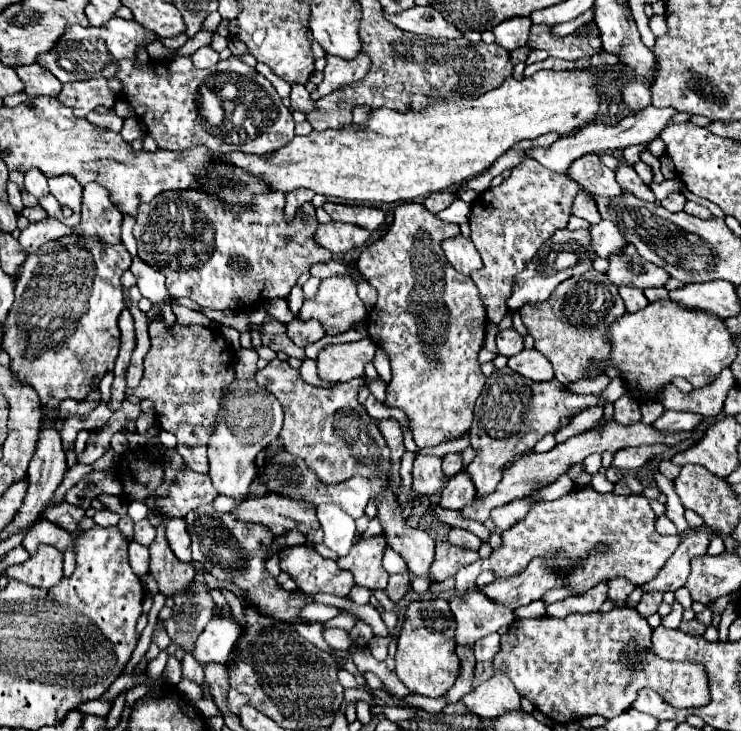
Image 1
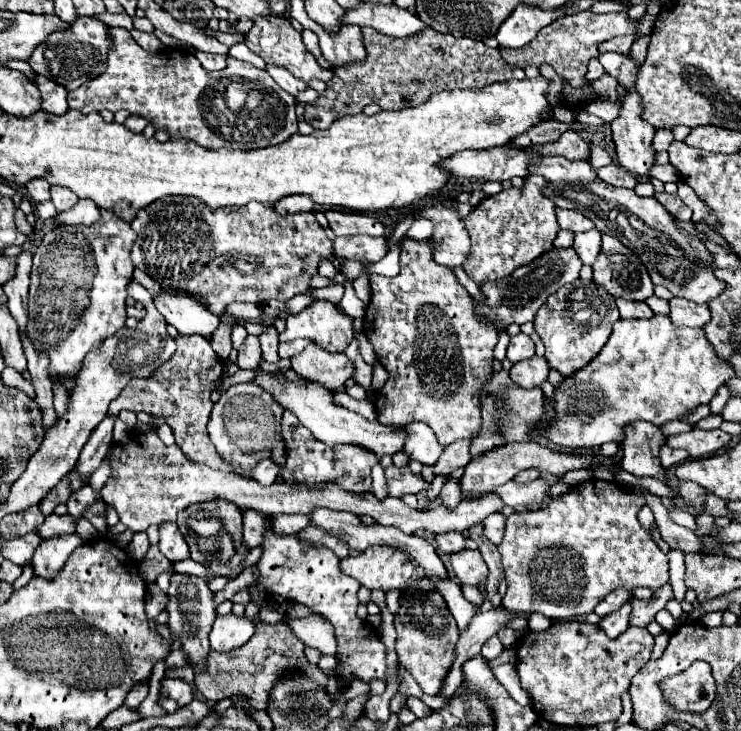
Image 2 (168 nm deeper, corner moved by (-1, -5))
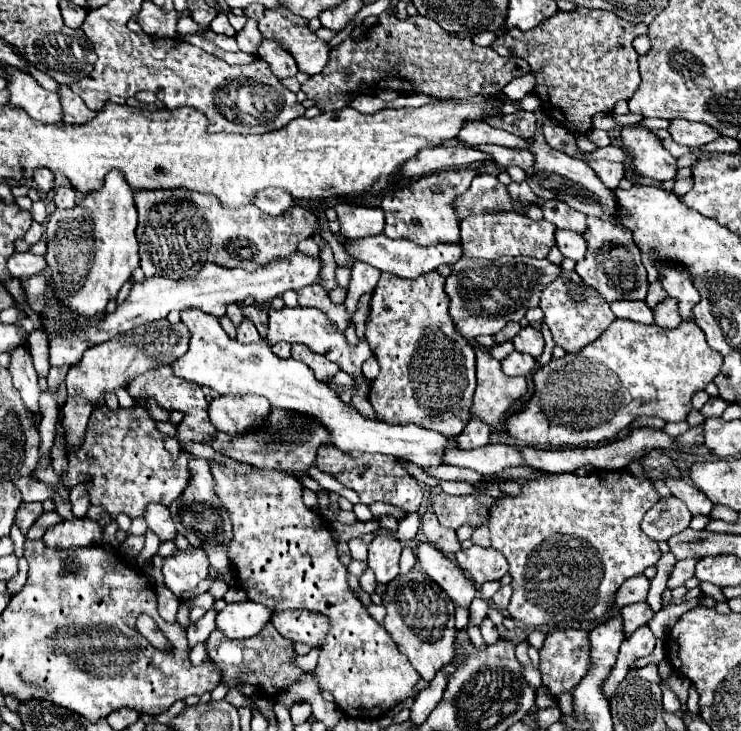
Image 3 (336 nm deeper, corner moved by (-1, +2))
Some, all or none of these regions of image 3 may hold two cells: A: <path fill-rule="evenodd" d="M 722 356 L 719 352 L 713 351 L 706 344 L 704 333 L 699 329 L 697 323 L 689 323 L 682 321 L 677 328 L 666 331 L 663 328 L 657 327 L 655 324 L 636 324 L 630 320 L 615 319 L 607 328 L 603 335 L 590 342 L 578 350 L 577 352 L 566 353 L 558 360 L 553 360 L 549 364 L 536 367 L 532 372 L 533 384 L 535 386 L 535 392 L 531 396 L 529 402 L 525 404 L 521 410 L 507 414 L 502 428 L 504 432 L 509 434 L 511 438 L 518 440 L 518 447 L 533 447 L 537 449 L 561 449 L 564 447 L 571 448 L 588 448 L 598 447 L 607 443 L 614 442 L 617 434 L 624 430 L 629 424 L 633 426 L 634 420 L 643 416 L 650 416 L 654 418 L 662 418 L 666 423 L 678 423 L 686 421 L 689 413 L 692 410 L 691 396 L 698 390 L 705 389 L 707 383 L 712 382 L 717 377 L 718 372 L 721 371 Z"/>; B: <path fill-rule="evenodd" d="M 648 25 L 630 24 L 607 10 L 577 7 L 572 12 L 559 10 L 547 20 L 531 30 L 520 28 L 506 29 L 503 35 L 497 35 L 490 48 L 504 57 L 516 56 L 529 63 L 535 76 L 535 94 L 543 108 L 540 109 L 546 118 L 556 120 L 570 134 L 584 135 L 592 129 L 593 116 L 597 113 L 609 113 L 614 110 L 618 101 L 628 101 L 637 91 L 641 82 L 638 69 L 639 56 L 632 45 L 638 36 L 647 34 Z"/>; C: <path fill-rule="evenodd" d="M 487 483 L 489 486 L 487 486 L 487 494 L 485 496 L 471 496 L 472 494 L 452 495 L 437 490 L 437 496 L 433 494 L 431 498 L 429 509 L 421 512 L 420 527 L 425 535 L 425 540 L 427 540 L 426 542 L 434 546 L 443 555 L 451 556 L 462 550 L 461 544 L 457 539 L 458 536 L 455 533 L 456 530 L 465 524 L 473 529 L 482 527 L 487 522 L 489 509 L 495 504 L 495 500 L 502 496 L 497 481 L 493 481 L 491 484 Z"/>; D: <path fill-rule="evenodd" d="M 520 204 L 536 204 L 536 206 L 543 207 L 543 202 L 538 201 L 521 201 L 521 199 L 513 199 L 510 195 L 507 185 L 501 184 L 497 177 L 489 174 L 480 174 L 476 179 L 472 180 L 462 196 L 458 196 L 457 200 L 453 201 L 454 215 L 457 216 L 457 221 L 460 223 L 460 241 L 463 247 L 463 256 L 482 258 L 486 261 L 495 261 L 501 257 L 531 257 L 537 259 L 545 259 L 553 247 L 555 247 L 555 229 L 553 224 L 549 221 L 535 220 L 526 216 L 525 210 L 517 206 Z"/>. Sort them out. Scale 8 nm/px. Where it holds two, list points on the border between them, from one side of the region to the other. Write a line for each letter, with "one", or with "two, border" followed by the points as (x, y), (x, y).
A: one
B: one
C: two, border (428, 509), (432, 511), (445, 527), (450, 527), (455, 531)
D: two, border (524, 215), (517, 214), (514, 211), (500, 211), (498, 213), (470, 215), (460, 223)

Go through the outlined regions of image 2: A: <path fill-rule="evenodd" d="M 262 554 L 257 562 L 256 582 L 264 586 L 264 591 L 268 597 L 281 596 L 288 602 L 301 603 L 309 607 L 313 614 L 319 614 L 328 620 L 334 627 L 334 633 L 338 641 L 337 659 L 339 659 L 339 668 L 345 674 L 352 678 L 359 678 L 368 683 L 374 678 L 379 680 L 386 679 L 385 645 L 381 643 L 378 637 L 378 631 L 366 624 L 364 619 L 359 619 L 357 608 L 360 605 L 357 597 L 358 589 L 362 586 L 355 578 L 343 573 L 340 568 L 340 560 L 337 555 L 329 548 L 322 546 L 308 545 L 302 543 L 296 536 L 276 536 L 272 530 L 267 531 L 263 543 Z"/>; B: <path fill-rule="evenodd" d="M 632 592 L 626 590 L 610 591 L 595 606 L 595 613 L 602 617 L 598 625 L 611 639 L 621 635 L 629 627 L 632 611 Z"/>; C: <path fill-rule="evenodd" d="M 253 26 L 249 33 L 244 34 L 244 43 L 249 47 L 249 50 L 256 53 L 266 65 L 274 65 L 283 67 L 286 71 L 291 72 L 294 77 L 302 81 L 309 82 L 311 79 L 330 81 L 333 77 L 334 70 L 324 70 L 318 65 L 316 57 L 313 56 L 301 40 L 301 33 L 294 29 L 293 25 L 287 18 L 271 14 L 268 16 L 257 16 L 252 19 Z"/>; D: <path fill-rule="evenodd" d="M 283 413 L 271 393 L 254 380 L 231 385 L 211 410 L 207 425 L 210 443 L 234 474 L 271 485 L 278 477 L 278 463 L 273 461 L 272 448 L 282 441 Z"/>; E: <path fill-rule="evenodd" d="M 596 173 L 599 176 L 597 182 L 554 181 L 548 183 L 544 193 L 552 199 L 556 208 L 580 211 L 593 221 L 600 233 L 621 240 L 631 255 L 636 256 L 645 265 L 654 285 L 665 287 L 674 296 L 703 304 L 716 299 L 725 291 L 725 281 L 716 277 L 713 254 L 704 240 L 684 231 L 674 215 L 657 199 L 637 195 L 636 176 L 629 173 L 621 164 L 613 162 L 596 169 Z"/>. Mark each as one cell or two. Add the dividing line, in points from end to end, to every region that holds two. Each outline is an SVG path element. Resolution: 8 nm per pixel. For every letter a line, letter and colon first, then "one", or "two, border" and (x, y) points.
A: one
B: two, border (631, 600), (623, 602), (615, 610), (602, 618)
C: one
D: two, border (271, 458), (263, 458), (252, 469), (249, 476)
E: two, border (599, 180), (601, 179), (614, 186), (632, 188), (634, 190)

